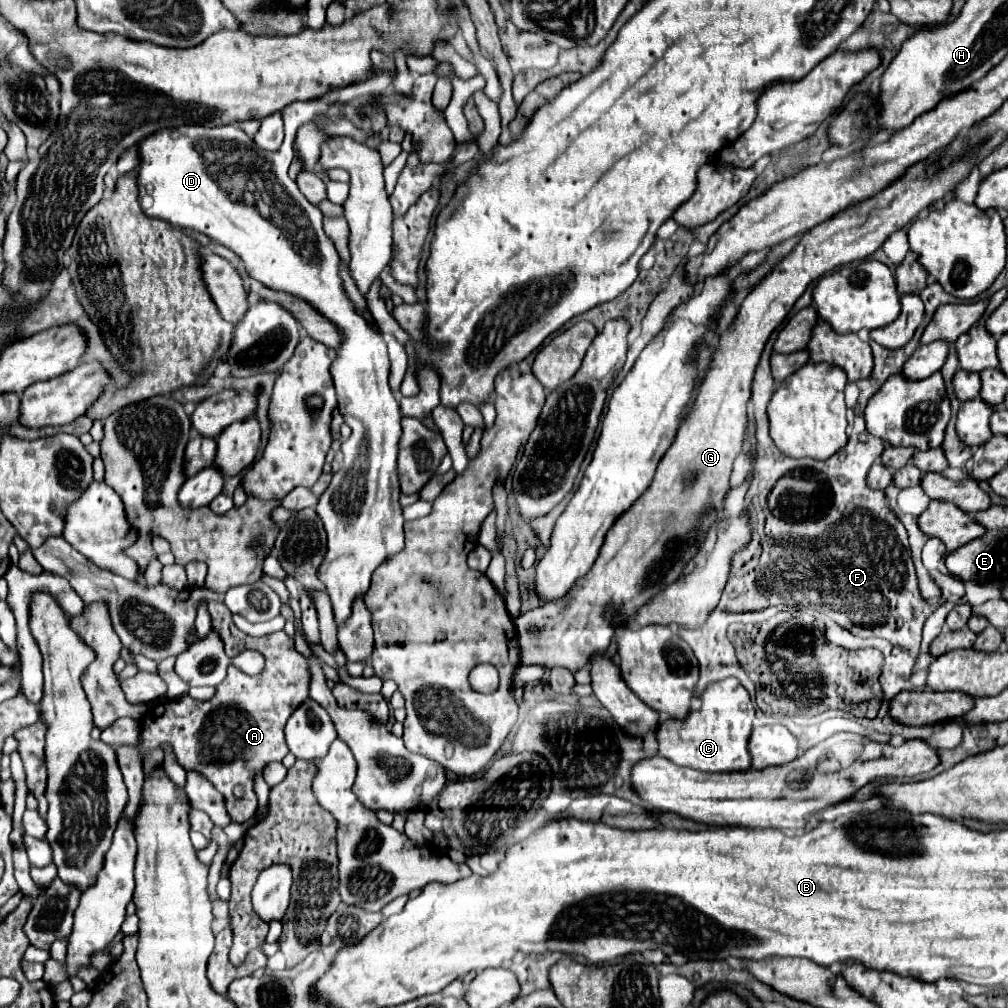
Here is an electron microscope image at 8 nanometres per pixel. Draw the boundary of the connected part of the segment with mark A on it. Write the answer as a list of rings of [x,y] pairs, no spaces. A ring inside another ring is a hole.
[[[209,602],[209,614],[213,618],[213,628],[219,632],[219,636],[225,644],[227,656],[237,656],[243,650],[255,650],[255,652],[263,654],[265,668],[263,668],[261,674],[249,676],[249,674],[243,674],[241,670],[237,670],[231,664],[229,670],[227,670],[227,678],[217,686],[217,694],[211,700],[199,702],[199,700],[193,700],[191,696],[181,696],[181,698],[175,698],[171,702],[159,704],[159,708],[155,708],[151,714],[147,714],[141,722],[143,724],[143,748],[159,748],[161,742],[173,744],[177,762],[185,770],[197,770],[205,778],[209,778],[213,782],[213,786],[225,796],[225,804],[227,804],[227,812],[229,812],[231,820],[243,824],[249,818],[253,818],[255,812],[257,812],[257,798],[255,798],[255,792],[253,792],[253,772],[259,770],[265,764],[269,764],[269,762],[281,762],[289,752],[287,744],[285,744],[283,728],[285,728],[285,722],[289,720],[289,716],[303,704],[303,700],[309,698],[311,672],[309,672],[307,660],[295,650],[295,644],[287,636],[285,630],[275,632],[275,634],[267,634],[267,636],[261,636],[261,638],[243,634],[233,624],[231,612],[227,610],[227,606],[221,604],[221,602]],[[219,730],[223,730],[225,736],[231,736],[231,738],[223,738],[223,742],[229,740],[229,744],[223,744],[223,750],[221,750],[221,746],[213,744],[213,740],[215,740],[213,736]],[[235,786],[243,788],[243,798],[233,796]]]

